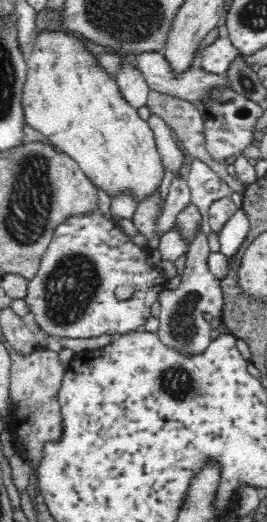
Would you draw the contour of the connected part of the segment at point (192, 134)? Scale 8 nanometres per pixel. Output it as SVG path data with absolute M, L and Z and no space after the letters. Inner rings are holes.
M151 90L146 105L150 111L157 112L157 114L159 114L159 116L161 116L167 124L169 124L169 127L171 127L175 136L175 140L181 149L187 149L187 153L189 153L189 155L193 155L193 157L203 160L205 163L209 164L211 170L213 170L217 177L233 192L240 192L243 190L243 184L234 178L226 167L219 165L219 163L215 163L211 157L209 157L206 150L205 118L203 117L203 112L199 110L199 107L186 101L181 101L181 99L176 99L172 96L162 94L156 90Z

